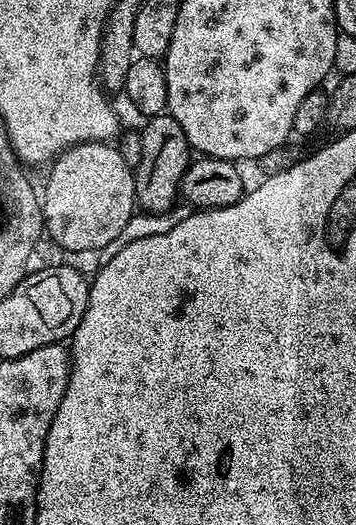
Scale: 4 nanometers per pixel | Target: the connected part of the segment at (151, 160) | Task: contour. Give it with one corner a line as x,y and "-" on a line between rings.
170,114
150,117
144,124
147,125
142,125
141,128
143,134
141,138
141,162
133,169
135,174
135,199
142,211
170,212
172,208
176,207
177,201
180,199
181,181
183,175
187,172
187,165
193,159
193,149
185,138
185,132
181,130
181,126
177,126
177,122

